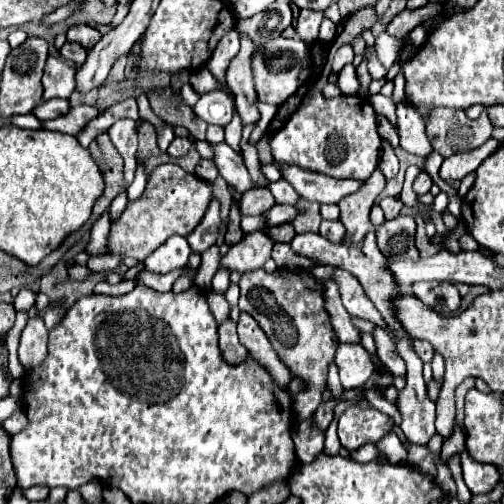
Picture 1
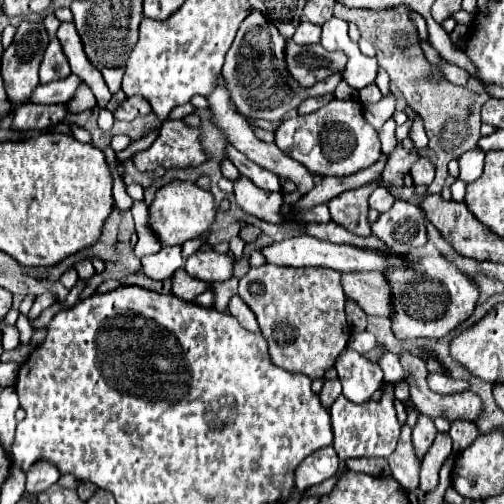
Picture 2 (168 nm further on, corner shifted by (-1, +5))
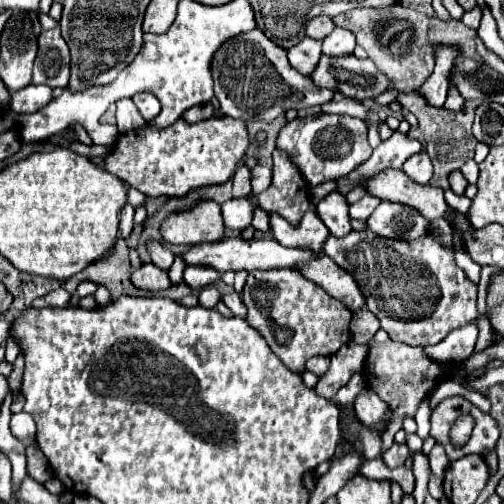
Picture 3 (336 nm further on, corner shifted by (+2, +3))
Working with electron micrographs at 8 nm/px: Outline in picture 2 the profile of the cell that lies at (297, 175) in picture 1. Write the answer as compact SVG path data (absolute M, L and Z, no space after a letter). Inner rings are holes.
M218 73L216 83L214 83L214 89L212 89L210 97L206 97L206 99L208 99L208 105L210 105L210 113L212 113L212 125L214 125L218 131L222 131L222 133L228 137L228 141L230 141L240 153L244 153L244 155L246 155L250 161L254 161L256 165L272 171L272 173L278 175L282 181L288 181L288 179L294 181L294 185L298 187L300 193L308 193L308 191L314 187L314 175L312 175L304 165L298 165L294 159L286 157L286 153L282 153L274 143L264 143L264 141L260 141L260 139L254 135L252 127L248 125L248 119L246 119L242 113L238 113L232 97L230 97L230 89L228 89L228 85L226 85L226 79L222 77L222 73Z

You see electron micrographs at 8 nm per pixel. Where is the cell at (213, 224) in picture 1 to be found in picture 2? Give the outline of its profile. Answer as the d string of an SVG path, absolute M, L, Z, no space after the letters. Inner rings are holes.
M202 235L202 237L196 237L196 239L186 241L186 243L182 245L182 257L186 259L186 257L190 257L192 253L200 251L200 249L202 249L202 245L206 243L206 239L208 239L208 235Z

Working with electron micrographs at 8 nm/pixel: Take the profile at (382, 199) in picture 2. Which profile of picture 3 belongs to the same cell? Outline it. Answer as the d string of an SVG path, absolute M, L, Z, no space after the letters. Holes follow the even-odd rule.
M369 195L361 197L357 203L351 205L351 211L349 211L349 213L351 213L351 219L361 219L361 221L365 221L379 203L381 203L381 201L379 201L377 197L369 197Z

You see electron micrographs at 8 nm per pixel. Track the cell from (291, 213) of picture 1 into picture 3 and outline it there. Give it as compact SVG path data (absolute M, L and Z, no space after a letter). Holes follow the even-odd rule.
M395 131L391 135L391 139L381 141L381 145L377 149L373 149L373 155L363 165L359 165L353 173L349 173L347 177L337 181L337 185L339 185L337 191L339 193L347 193L353 187L357 187L357 183L363 177L375 175L375 173L379 173L383 169L389 169L389 167L399 169L411 155L415 155L419 151L421 151L421 143L417 139Z

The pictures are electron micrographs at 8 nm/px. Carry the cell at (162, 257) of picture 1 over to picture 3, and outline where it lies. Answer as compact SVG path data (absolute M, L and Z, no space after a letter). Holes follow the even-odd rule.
M145 263L141 269L133 271L131 275L131 283L137 287L137 289L145 289L145 291L163 291L163 289L169 289L169 275L167 271L155 267L153 263Z

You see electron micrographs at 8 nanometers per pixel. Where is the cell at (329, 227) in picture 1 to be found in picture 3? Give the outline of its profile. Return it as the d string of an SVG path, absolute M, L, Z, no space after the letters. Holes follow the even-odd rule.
M369 229L351 231L345 237L329 237L323 253L357 279L367 309L381 321L393 341L405 345L435 345L449 331L474 322L479 329L474 352L490 347L491 325L477 311L477 285L473 285L447 247L437 243L429 231L415 241L383 239Z

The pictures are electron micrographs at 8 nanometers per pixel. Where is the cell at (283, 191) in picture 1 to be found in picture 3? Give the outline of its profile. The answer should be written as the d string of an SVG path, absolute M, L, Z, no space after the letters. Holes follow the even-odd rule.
M257 165L253 171L251 171L251 183L253 183L253 193L259 195L261 191L265 191L271 183L271 169L269 167L263 167L263 165Z

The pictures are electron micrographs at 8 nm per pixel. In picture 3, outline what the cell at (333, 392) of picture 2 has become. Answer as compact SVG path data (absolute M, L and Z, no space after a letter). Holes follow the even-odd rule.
M351 343L347 347L341 347L339 353L331 355L329 369L319 377L315 391L325 399L333 399L335 393L351 379L351 375L363 369L365 355L367 355L367 345Z

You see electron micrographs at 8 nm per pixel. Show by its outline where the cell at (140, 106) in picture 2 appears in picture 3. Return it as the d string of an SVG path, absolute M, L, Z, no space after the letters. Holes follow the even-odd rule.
M149 93L135 95L133 103L137 105L137 109L139 109L139 113L143 115L145 121L155 119L155 115L159 115L159 111L161 111L161 103L155 99L155 95L149 95Z

